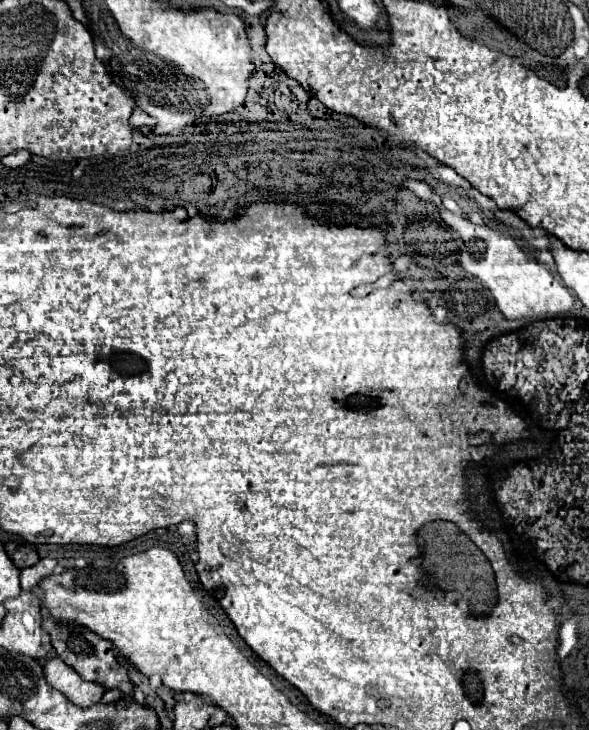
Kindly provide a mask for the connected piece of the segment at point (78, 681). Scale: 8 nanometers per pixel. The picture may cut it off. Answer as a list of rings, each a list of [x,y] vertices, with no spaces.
[[[60,657],[48,659],[44,663],[44,679],[58,689],[60,693],[64,693],[68,697],[68,701],[74,701],[74,705],[78,707],[88,707],[100,701],[100,697],[104,695],[104,689],[98,683],[92,681],[84,681],[72,667],[68,667]]]

